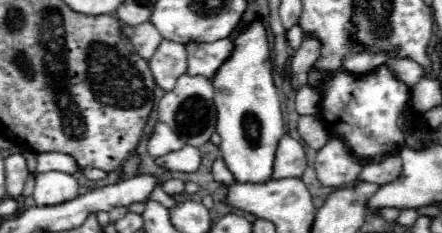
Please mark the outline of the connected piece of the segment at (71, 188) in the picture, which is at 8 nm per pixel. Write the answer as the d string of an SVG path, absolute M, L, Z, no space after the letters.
M44 172L36 174L36 186L34 186L34 202L36 206L50 206L50 204L62 204L78 196L78 182L72 174L64 172Z

